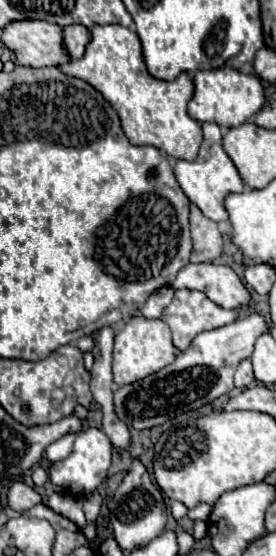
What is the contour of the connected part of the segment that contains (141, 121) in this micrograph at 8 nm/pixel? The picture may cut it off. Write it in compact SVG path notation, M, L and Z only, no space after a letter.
M91 26L91 42L81 60L59 66L65 74L87 80L117 110L123 132L135 146L155 146L175 160L195 160L203 142L203 128L187 114L193 80L183 74L175 82L153 78L143 60L137 32L123 26Z

